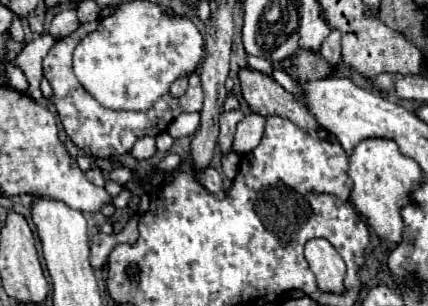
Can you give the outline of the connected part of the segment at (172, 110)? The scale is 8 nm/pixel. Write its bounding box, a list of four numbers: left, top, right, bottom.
[44,22,202,158]

